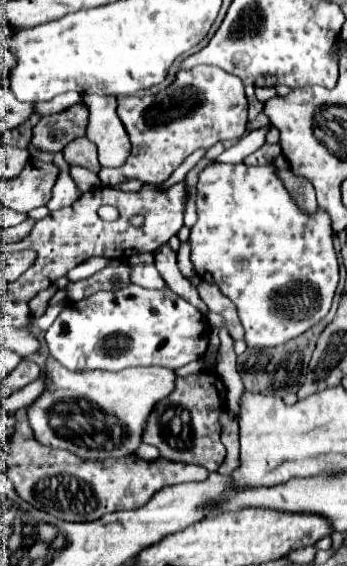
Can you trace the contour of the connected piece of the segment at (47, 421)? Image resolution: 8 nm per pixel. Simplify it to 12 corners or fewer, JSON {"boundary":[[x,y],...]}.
{"boundary":[[47,361],[39,443],[133,455],[175,371],[71,373]]}

